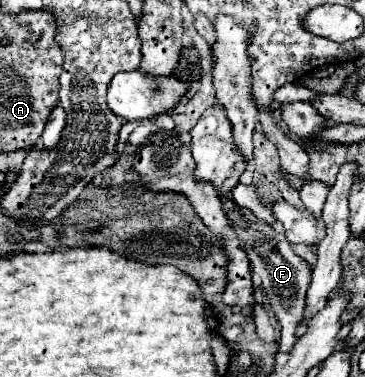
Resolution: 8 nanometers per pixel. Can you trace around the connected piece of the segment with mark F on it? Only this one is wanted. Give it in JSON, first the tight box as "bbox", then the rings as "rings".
{"bbox":[229,207,313,351],"rings":[[[235,207],[229,211],[229,219],[237,229],[245,229],[247,231],[247,245],[245,251],[249,255],[251,261],[251,269],[253,273],[257,273],[261,277],[261,287],[265,291],[269,309],[275,313],[279,325],[281,325],[281,339],[279,339],[279,351],[289,351],[291,343],[295,343],[295,331],[297,325],[303,319],[303,309],[305,309],[305,295],[311,283],[311,271],[313,267],[299,257],[293,249],[291,243],[287,241],[287,237],[281,231],[275,231],[269,223],[265,221],[245,221],[245,217],[241,217],[241,211]]]}

